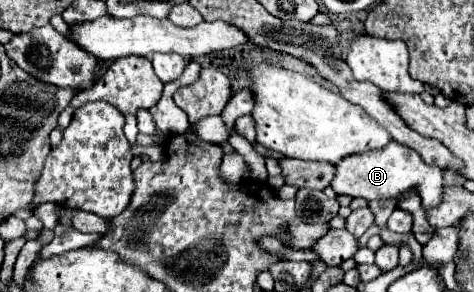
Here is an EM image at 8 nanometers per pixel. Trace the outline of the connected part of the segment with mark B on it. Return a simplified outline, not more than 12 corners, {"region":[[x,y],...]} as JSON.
{"region":[[410,147],[350,155],[338,195],[398,199],[414,189],[424,211],[444,193],[444,171]]}

